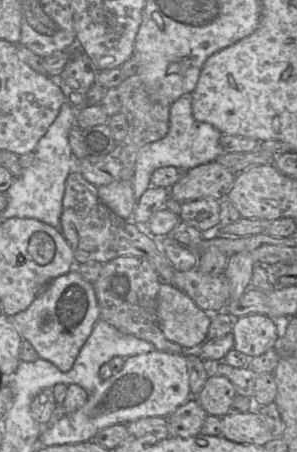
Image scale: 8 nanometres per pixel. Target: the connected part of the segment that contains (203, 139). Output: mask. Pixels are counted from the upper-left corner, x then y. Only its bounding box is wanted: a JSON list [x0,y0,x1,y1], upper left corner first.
[133,96,222,206]

